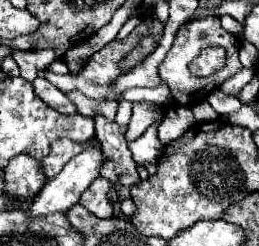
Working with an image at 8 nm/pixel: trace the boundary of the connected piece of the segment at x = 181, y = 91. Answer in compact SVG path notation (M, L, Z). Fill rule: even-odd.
M217 17L193 19L193 21L185 23L185 25L179 29L179 33L177 33L177 37L175 37L175 41L173 41L173 47L169 49L165 61L163 61L161 67L159 67L159 73L161 73L163 81L169 85L171 93L173 93L173 99L175 99L179 105L193 105L193 103L201 101L205 95L209 95L213 89L217 89L217 87L219 87L225 79L229 79L233 73L237 73L237 71L243 69L243 65L239 63L239 57L237 57L237 55L239 55L239 39L237 39L235 35L227 33L227 31L221 27L221 21L219 21ZM211 45L221 45L221 47L225 47L227 53L225 67L212 75L203 77L203 79L191 75L189 63L191 63L205 47L211 47Z

